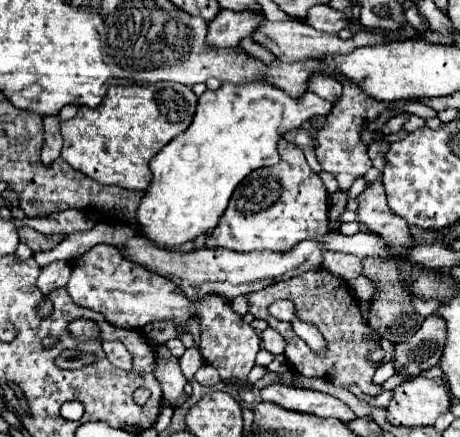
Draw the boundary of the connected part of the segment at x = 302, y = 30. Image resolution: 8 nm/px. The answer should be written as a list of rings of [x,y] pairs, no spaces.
[[[264,21],[262,25],[258,25],[252,33],[252,39],[266,47],[268,51],[272,51],[276,57],[280,57],[282,61],[286,63],[292,63],[292,61],[304,61],[304,59],[314,59],[316,55],[330,55],[330,53],[350,53],[354,51],[356,47],[364,47],[364,45],[376,45],[376,43],[386,43],[388,39],[384,39],[382,35],[378,33],[372,33],[372,31],[362,31],[358,35],[354,35],[352,39],[340,39],[338,35],[332,35],[332,33],[322,33],[322,31],[316,31],[312,27],[306,27],[306,23],[298,23],[298,21],[278,21],[278,23],[272,23],[272,21]]]

